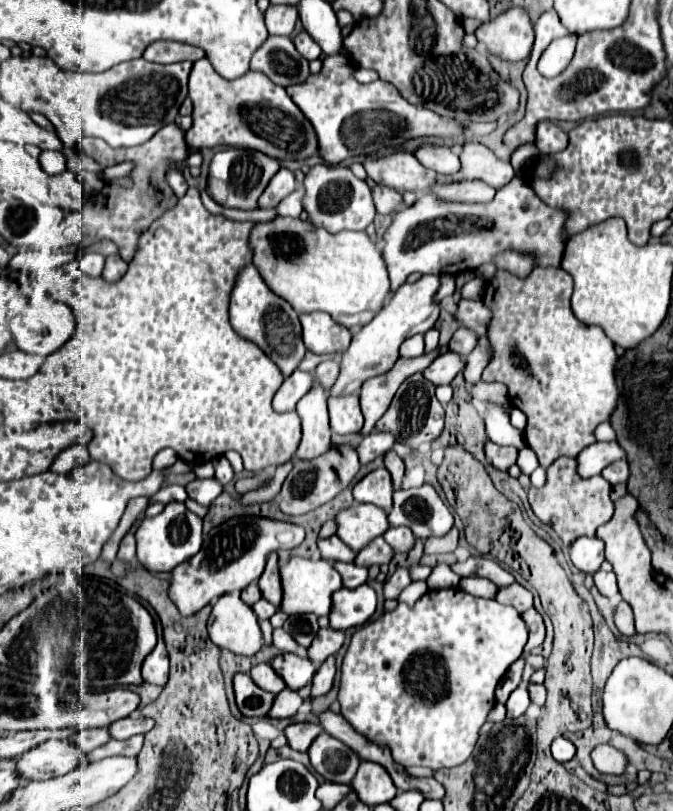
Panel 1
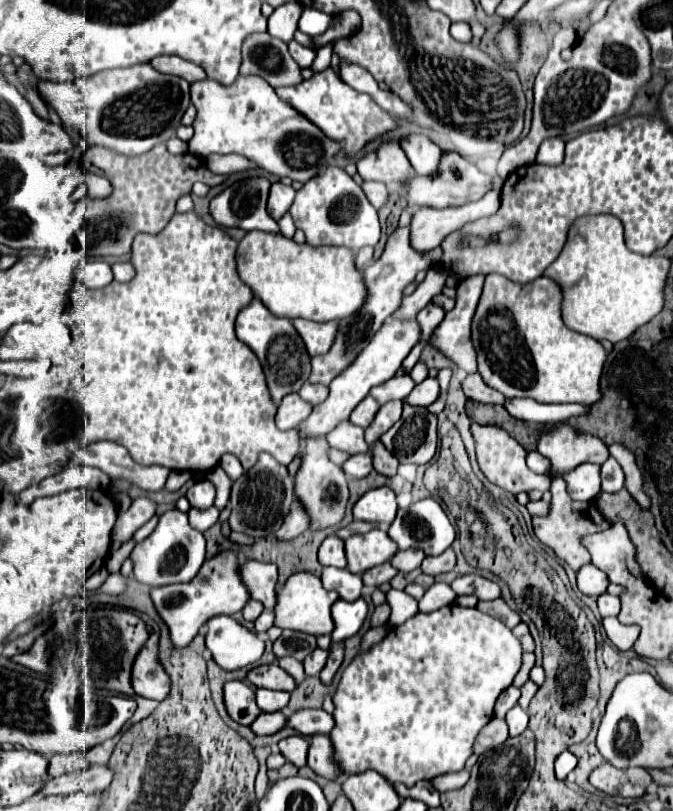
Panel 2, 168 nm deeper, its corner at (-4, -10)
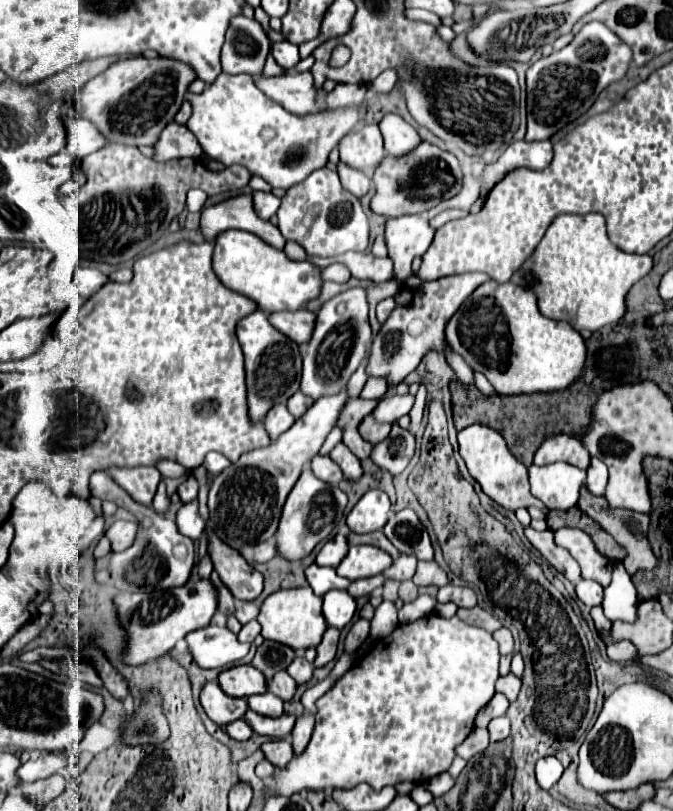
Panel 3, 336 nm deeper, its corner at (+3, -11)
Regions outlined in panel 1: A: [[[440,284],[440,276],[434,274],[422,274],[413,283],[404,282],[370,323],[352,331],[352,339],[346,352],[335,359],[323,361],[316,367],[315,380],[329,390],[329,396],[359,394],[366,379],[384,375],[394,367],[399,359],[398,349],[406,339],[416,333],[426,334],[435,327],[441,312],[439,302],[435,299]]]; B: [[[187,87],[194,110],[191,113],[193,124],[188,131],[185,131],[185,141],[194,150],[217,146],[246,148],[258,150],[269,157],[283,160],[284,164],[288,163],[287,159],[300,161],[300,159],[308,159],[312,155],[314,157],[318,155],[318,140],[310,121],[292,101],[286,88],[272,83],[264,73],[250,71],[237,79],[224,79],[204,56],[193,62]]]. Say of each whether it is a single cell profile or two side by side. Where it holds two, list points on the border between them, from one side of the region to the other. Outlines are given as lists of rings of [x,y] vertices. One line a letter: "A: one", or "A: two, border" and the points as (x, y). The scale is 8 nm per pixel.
A: two, border (338, 357), (339, 374), (329, 390)
B: one

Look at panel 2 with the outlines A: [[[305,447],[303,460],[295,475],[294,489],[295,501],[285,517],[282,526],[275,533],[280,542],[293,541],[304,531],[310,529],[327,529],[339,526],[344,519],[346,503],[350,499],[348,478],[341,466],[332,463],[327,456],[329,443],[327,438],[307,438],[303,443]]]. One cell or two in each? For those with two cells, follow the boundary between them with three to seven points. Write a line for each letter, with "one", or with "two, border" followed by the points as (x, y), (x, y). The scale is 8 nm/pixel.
A: two, border (296, 499), (306, 511), (309, 527)

